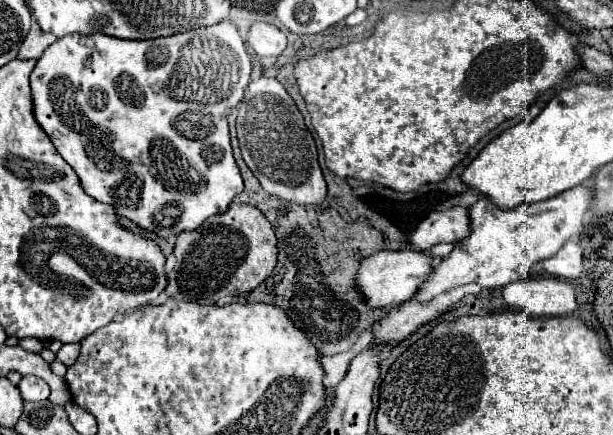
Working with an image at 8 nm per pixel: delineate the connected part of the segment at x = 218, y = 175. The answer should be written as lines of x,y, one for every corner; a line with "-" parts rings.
222,20
214,26
204,26
198,30
188,30
182,34
162,36
154,40
122,40
106,34
68,34
66,38
50,44
40,60
36,62
34,72
30,74
30,86
34,92
34,116
38,116
38,124
46,130
56,150
64,160
76,170
80,176
82,188
96,198
98,202
112,204
122,218
136,222
140,228
148,232
156,232
160,238
168,238
170,234
178,234
184,230
196,230
206,218
228,210
230,202
242,192
242,176
232,156
230,134
228,134
228,116
234,106
244,96
244,88
250,82
250,58
244,50
244,42
236,30
236,26
228,20

